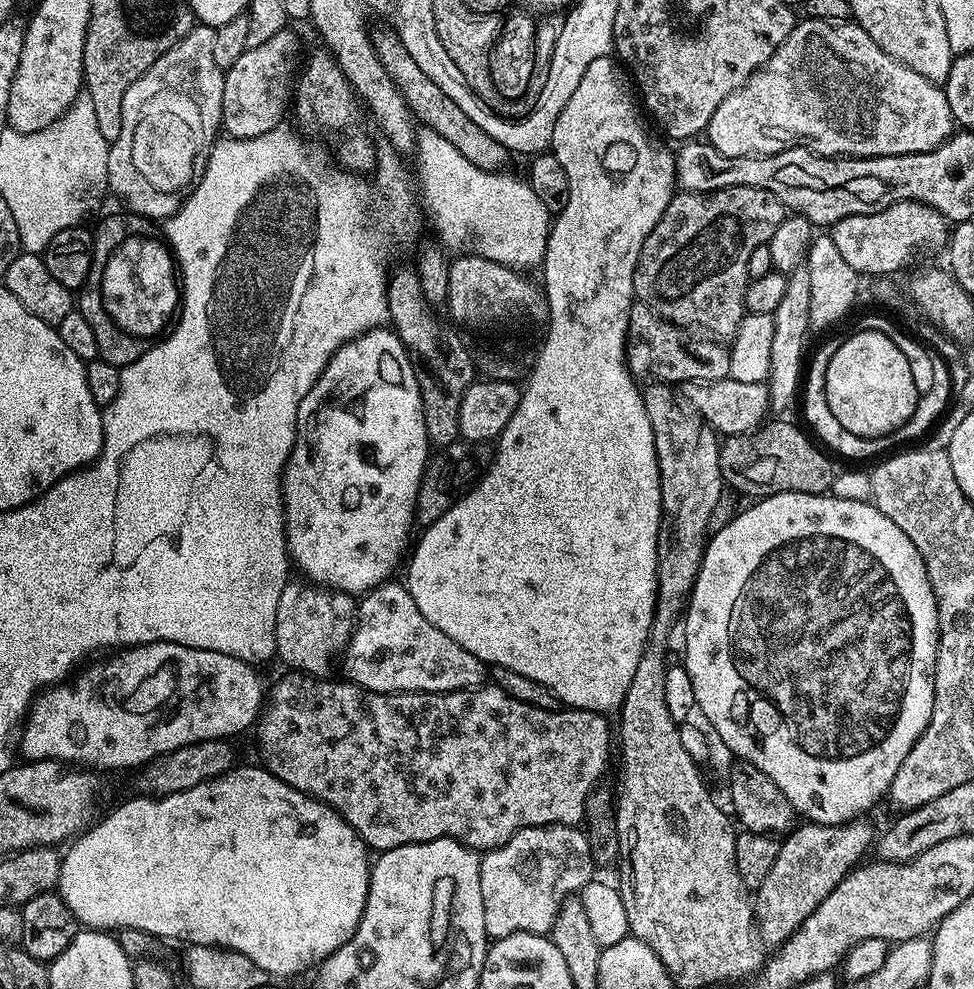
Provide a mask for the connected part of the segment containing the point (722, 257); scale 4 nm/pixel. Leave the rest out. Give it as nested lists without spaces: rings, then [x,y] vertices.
[[[734,186],[713,192],[677,191],[662,218],[650,230],[640,251],[634,274],[634,296],[645,309],[657,312],[684,330],[699,330],[712,338],[735,336],[746,315],[744,289],[748,287],[750,254],[767,244],[784,221],[784,203],[774,194],[754,186]]]

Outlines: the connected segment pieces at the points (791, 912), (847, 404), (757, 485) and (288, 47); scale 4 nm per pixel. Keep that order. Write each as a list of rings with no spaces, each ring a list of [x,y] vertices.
[[[857,818],[849,822],[849,824],[814,824],[811,822],[801,823],[799,826],[793,827],[792,831],[787,833],[783,837],[780,845],[780,853],[778,858],[774,858],[774,866],[770,866],[770,874],[766,874],[766,878],[762,882],[760,888],[755,889],[754,892],[754,911],[756,913],[756,928],[760,931],[760,937],[764,939],[765,945],[768,946],[779,946],[785,944],[795,932],[806,922],[806,918],[810,918],[810,914],[815,910],[818,905],[822,902],[822,898],[826,898],[826,894],[830,894],[830,890],[836,888],[838,882],[842,882],[845,876],[848,875],[854,868],[857,867],[865,859],[864,851],[868,847],[873,847],[874,836],[872,840],[872,828],[867,824],[867,819]]]
[[[857,330],[852,334],[843,337],[844,348],[840,348],[840,356],[832,360],[832,368],[828,368],[828,397],[836,415],[840,416],[843,425],[852,428],[851,432],[876,436],[876,432],[896,428],[896,424],[912,412],[916,392],[912,392],[912,376],[908,376],[904,354],[900,355],[892,344],[888,344],[886,334]]]
[[[780,420],[765,436],[752,434],[741,439],[739,443],[732,438],[725,439],[720,446],[720,469],[724,471],[725,481],[731,487],[733,484],[740,492],[749,492],[752,498],[772,496],[776,492],[801,492],[802,494],[814,494],[815,496],[827,493],[831,489],[834,479],[832,464],[808,441],[809,433],[803,427],[801,428],[795,428],[794,425]]]
[[[285,30],[279,32],[278,34],[274,34],[274,38],[270,38],[267,42],[262,42],[262,46],[258,46],[257,48],[250,48],[242,54],[242,58],[238,58],[238,62],[234,62],[234,66],[230,66],[224,73],[224,93],[222,94],[222,128],[225,133],[231,139],[234,140],[249,140],[250,138],[258,138],[262,134],[266,134],[270,130],[274,130],[275,128],[281,127],[282,121],[280,120],[284,116],[284,111],[289,111],[290,101],[294,96],[294,81],[298,76],[298,67],[296,68],[296,63],[302,60],[302,52],[300,56],[300,40],[295,36],[291,30]]]

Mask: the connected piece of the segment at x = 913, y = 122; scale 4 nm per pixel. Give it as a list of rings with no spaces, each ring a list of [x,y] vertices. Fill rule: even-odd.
[[[804,18],[772,57],[714,110],[706,140],[727,156],[772,156],[787,148],[808,148],[817,156],[901,156],[934,150],[953,132],[950,102],[941,85],[886,54],[860,24]]]

